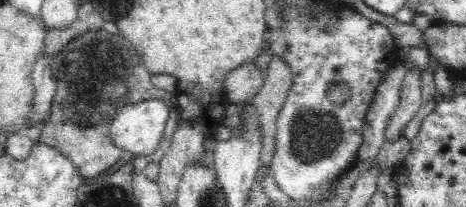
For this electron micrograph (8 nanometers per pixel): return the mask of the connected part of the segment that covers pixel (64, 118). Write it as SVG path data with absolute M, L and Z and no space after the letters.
M104 28L80 33L54 56L52 75L55 79L55 92L53 92L49 120L45 123L39 142L52 147L71 160L82 179L94 179L119 162L122 150L114 146L109 134L119 108L147 100L161 100L177 106L177 92L165 93L155 87L152 83L152 74L141 62L141 57L137 56L137 51L129 41L107 32Z

